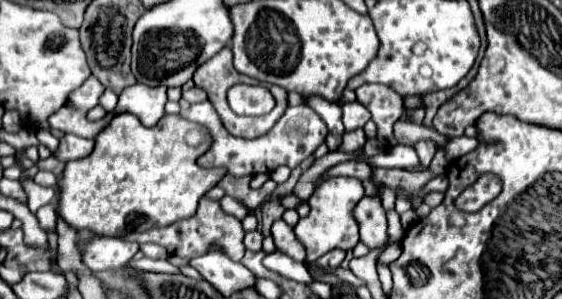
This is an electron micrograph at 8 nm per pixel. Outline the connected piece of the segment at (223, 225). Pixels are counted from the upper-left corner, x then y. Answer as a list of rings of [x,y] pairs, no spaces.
[[[203,198],[199,202],[199,208],[197,212],[191,216],[191,218],[185,218],[185,220],[179,220],[167,228],[151,228],[149,232],[143,232],[143,234],[129,234],[125,236],[125,240],[133,240],[133,242],[153,242],[153,244],[159,244],[163,246],[169,254],[175,254],[175,256],[181,256],[181,258],[195,258],[195,256],[203,256],[211,246],[219,246],[233,262],[239,262],[245,254],[245,246],[243,246],[243,228],[241,228],[241,222],[223,212],[219,202],[217,200],[211,200],[211,198]]]

